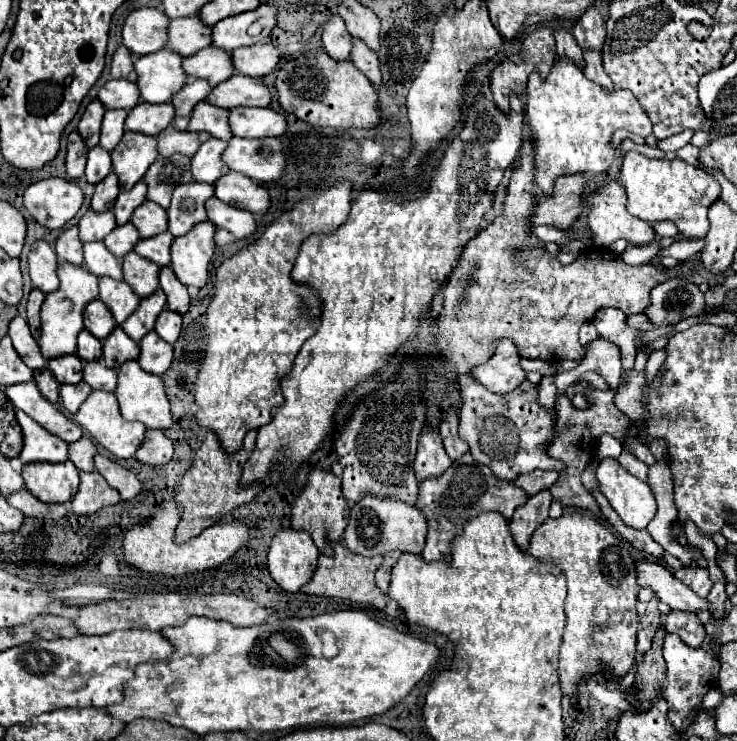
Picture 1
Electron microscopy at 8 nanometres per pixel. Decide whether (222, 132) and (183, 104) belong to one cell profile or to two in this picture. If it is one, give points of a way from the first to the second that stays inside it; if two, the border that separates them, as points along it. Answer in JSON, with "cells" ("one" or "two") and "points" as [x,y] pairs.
{"cells":"two","points":[[187,130],[193,108],[198,103],[200,103],[200,101],[206,100]]}

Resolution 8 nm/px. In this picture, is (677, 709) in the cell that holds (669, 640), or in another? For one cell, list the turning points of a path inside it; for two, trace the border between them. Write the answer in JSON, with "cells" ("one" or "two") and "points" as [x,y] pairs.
{"cells":"one","points":[[670,675]]}

